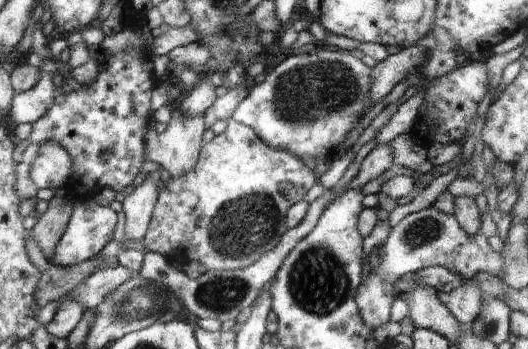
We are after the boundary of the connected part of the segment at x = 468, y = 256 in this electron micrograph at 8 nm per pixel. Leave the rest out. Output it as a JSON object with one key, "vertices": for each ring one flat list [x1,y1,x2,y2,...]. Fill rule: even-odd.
{"vertices":[[428,207,415,213,406,215,401,221,392,221,389,234,384,244,379,246,382,248,380,265,376,270,371,269,369,276,363,279,357,288,355,296,356,304,359,308,359,315,363,323,372,331,384,326,386,322,391,320,391,306,396,296,394,284,401,276,410,275,413,272,424,269,425,267,441,266,446,267,453,273,462,276,465,280,476,276,477,273,494,274,499,271,502,259,500,255,492,248,489,248,487,238,482,233,476,233,471,240,467,232,459,225,454,215,446,214,439,211,436,207]]}

